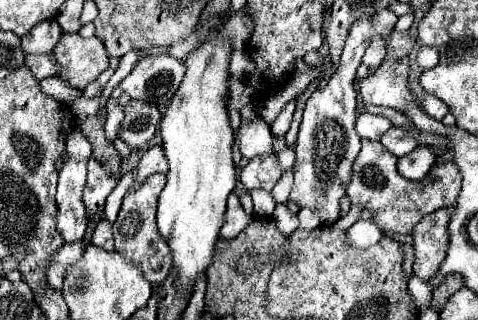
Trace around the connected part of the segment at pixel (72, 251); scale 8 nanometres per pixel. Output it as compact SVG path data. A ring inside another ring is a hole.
M76 241L76 243L64 243L52 257L50 263L46 267L46 277L52 289L62 289L62 281L64 281L64 273L70 265L74 265L74 261L78 261L78 257L82 257L84 253L84 243Z

